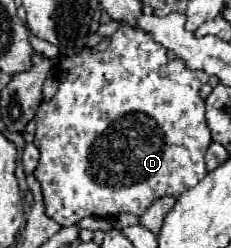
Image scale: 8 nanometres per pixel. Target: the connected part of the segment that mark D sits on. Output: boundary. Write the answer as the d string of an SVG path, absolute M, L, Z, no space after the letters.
M122 24L110 38L110 46L104 52L92 52L90 48L84 48L80 54L74 56L62 56L57 65L58 73L56 76L59 82L58 90L52 100L44 100L34 116L36 122L36 140L40 142L40 162L38 168L34 170L36 180L42 184L44 192L44 204L46 204L46 214L56 220L60 226L72 226L80 222L86 216L100 216L100 218L114 218L118 214L134 214L142 216L148 206L162 198L162 196L174 196L178 198L184 190L190 186L196 186L206 174L206 162L204 154L208 150L208 144L212 142L208 124L205 116L205 100L200 96L202 84L209 84L210 77L206 72L200 70L188 70L184 68L182 60L168 60L166 48L148 36L148 32L140 32L132 26Z

